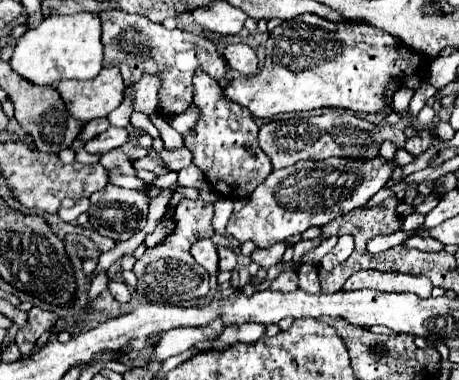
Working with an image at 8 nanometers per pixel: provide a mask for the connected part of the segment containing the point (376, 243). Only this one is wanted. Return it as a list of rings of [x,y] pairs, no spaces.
[[[423,224],[416,230],[413,229],[408,232],[398,231],[384,236],[376,236],[368,242],[367,250],[373,254],[386,251],[396,245],[402,244],[407,238],[412,237],[415,231],[422,231],[426,228],[427,227]]]

